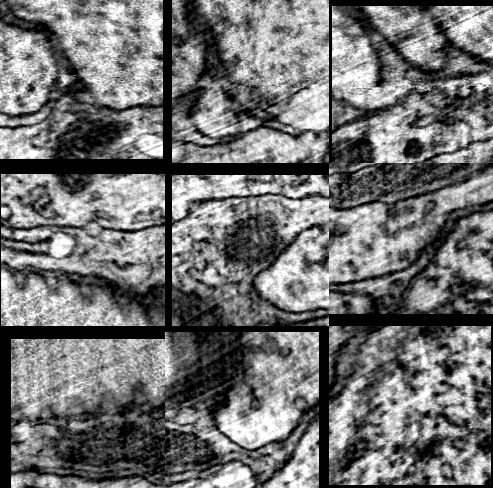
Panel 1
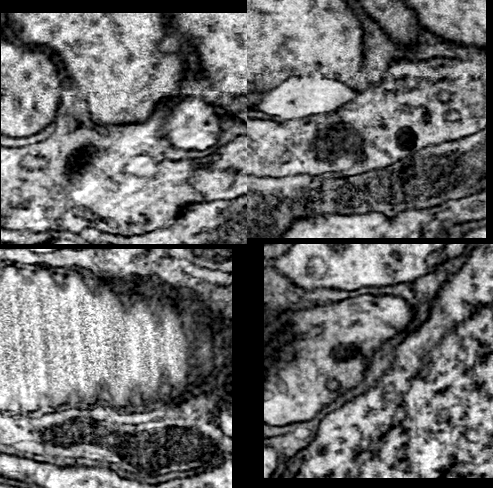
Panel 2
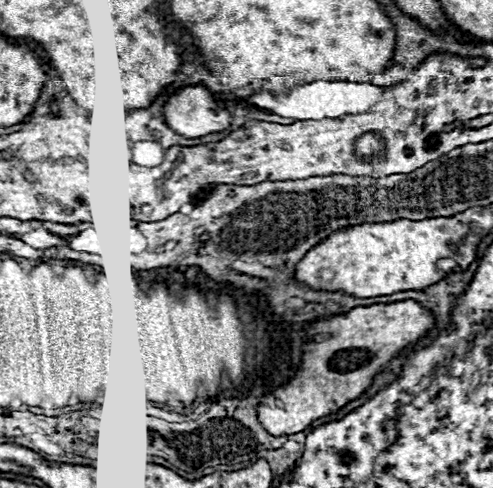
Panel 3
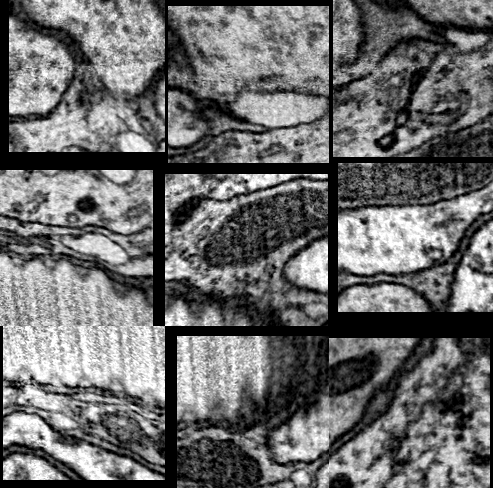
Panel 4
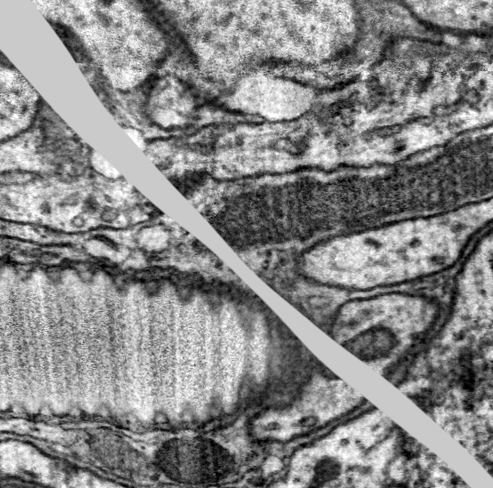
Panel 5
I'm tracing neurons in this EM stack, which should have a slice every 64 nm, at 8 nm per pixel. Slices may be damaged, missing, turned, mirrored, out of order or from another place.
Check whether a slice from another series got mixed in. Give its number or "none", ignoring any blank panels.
none

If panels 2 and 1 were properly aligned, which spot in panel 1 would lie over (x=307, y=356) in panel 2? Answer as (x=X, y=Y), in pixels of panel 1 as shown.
(x=278, y=376)

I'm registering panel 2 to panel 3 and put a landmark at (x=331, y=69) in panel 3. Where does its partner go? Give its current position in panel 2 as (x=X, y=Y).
(x=301, y=66)

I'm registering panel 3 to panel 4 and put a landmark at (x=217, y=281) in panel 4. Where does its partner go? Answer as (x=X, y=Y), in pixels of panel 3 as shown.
(x=230, y=265)

